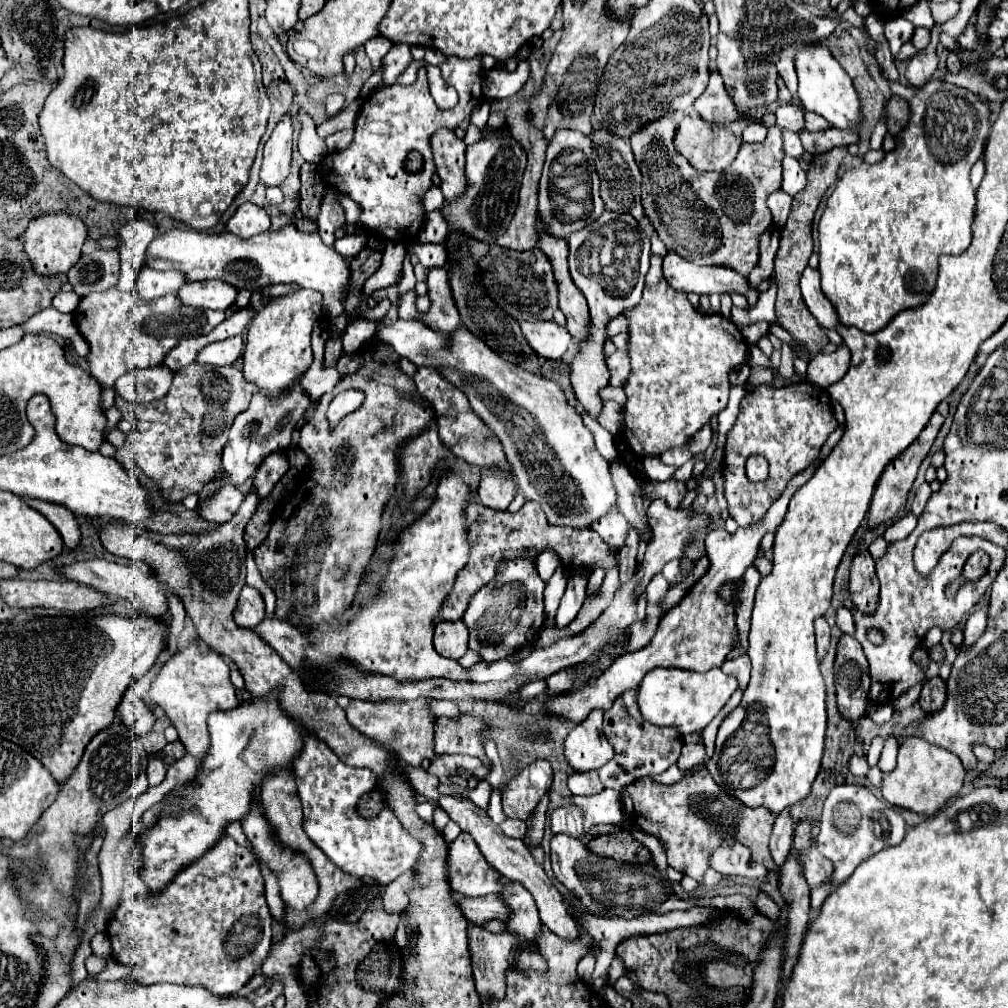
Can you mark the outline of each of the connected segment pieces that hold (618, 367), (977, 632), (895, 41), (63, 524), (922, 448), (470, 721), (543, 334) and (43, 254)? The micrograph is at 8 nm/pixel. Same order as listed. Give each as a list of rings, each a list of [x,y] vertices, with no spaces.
[[[616,351],[610,357],[606,357],[606,367],[610,369],[610,385],[614,387],[622,387],[628,379],[630,373],[630,359],[628,359],[628,351]]]
[[[980,609],[976,613],[972,613],[966,621],[966,627],[964,627],[964,641],[960,645],[962,647],[970,647],[986,629],[986,609]]]
[[[902,17],[890,19],[885,22],[884,32],[887,33],[886,39],[894,59],[901,46],[911,39],[914,30],[915,26]]]
[[[24,497],[24,501],[32,509],[40,511],[58,529],[58,533],[62,535],[62,539],[64,539],[64,543],[66,543],[68,549],[76,549],[80,545],[80,529],[78,529],[74,513],[70,509],[60,507],[56,503],[46,503],[42,499],[26,499]]]
[[[942,401],[942,403],[938,405],[938,411],[932,415],[930,423],[928,423],[928,425],[924,427],[924,431],[918,435],[918,439],[916,439],[906,451],[902,451],[900,455],[896,455],[896,457],[886,465],[886,469],[882,471],[882,475],[880,475],[880,479],[878,479],[878,483],[876,483],[876,489],[874,489],[874,495],[872,495],[872,503],[870,503],[870,509],[868,509],[868,529],[876,529],[878,525],[886,523],[888,519],[892,519],[892,517],[906,505],[908,493],[910,493],[910,489],[912,489],[912,485],[914,485],[914,481],[916,481],[920,463],[922,463],[924,457],[930,453],[932,443],[936,441],[936,435],[938,435],[940,427],[942,427],[946,415],[948,415],[948,403]]]
[[[462,713],[458,719],[438,717],[434,725],[434,753],[436,755],[472,755],[479,757],[484,765],[492,762],[486,756],[484,743],[480,739],[482,733],[490,733],[490,727],[482,717],[474,717]]]
[[[522,321],[522,333],[530,347],[546,359],[562,359],[570,347],[570,333],[554,321]]]
[[[46,213],[30,221],[24,233],[24,239],[26,239],[24,251],[28,253],[30,261],[34,263],[34,269],[40,275],[66,273],[70,267],[78,263],[86,237],[88,237],[88,229],[82,223],[82,219],[78,219],[76,215],[70,215],[70,213],[50,213],[48,215]]]

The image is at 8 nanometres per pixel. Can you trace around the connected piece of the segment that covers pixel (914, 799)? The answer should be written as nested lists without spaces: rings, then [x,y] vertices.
[[[906,737],[902,741],[900,753],[898,753],[898,763],[896,763],[894,771],[884,773],[882,793],[888,803],[912,809],[916,813],[932,815],[940,807],[944,807],[950,799],[960,795],[964,775],[966,775],[966,769],[962,767],[962,761],[954,753],[950,753],[938,745],[932,745],[926,739]]]

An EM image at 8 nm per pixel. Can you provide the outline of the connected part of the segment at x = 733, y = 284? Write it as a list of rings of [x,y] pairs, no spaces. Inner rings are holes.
[[[670,251],[664,257],[664,279],[678,291],[696,293],[696,295],[710,295],[724,291],[728,293],[742,293],[748,297],[750,305],[756,305],[758,291],[748,287],[746,277],[730,271],[728,267],[696,267],[690,261],[682,259],[678,253]]]

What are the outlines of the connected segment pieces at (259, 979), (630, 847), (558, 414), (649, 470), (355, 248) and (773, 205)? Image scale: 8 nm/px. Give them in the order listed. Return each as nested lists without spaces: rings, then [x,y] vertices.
[[[254,975],[254,979],[250,979],[250,981],[248,981],[248,983],[240,991],[238,991],[238,993],[230,996],[244,997],[248,1000],[254,1000],[254,997],[256,997],[254,989],[261,986],[262,983],[266,983],[266,981],[270,981],[270,979],[266,979],[264,975]]]
[[[622,829],[620,833],[610,833],[610,835],[600,835],[590,843],[590,849],[598,855],[606,855],[618,861],[628,861],[628,863],[648,863],[650,861],[650,851],[640,845],[630,831]]]
[[[400,319],[390,327],[380,325],[376,333],[416,367],[438,367],[450,383],[466,393],[472,409],[500,439],[520,493],[528,501],[540,503],[550,523],[590,529],[594,521],[616,505],[618,495],[612,483],[610,463],[598,453],[590,429],[578,411],[568,405],[558,383],[500,359],[482,339],[470,335],[462,325],[450,339],[430,331],[424,323]]]
[[[644,457],[644,473],[650,479],[666,481],[674,475],[674,471],[676,471],[676,467],[666,467],[658,457]]]
[[[354,233],[348,237],[336,239],[334,247],[338,247],[338,251],[342,251],[342,255],[346,255],[346,257],[354,257],[360,253],[364,243],[366,243],[366,233]]]
[[[776,191],[774,195],[770,195],[768,199],[768,207],[774,215],[774,223],[776,225],[784,225],[786,219],[788,219],[788,213],[790,213],[790,201],[792,197],[786,195],[784,191]]]

